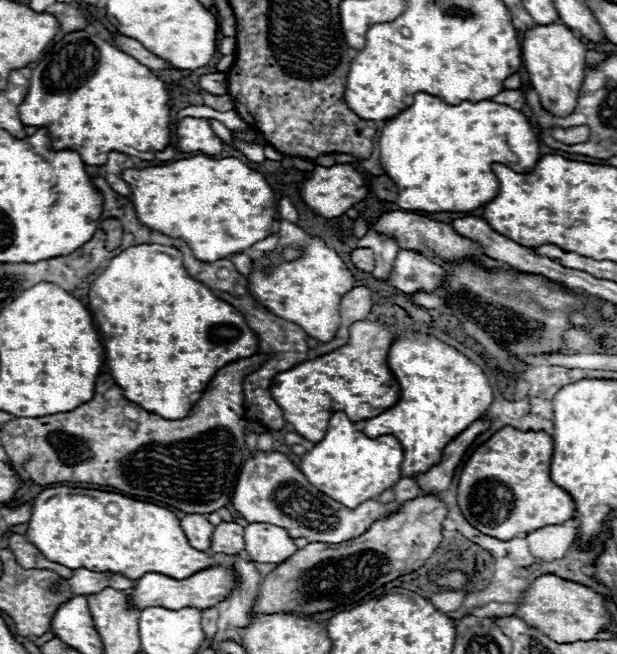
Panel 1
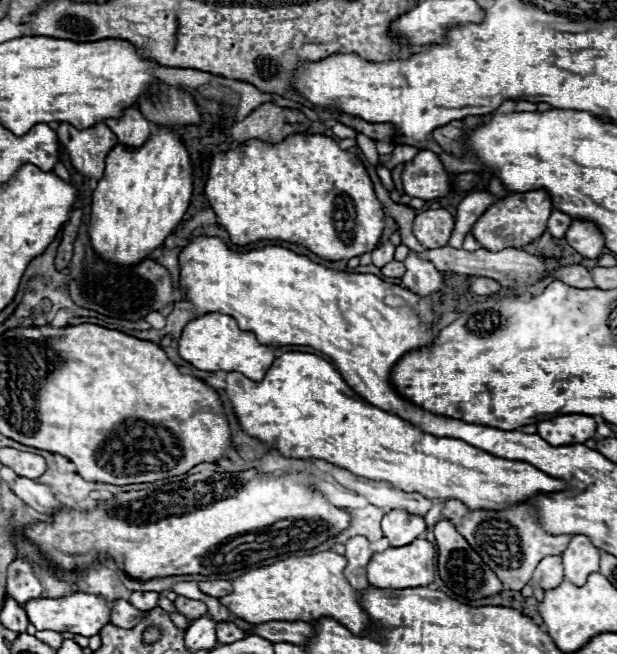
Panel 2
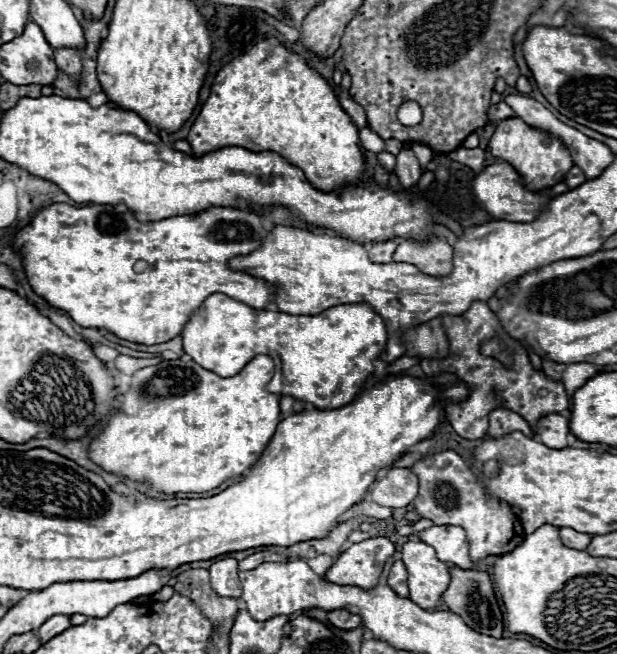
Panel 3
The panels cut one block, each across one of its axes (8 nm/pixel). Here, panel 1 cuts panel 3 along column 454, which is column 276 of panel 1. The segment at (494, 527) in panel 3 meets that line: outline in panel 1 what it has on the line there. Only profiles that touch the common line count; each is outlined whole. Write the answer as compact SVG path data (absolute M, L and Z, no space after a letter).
M256 452L254 458L248 458L242 466L240 478L234 488L232 506L246 518L250 524L266 522L284 528L290 538L306 538L308 542L328 542L340 544L350 538L364 534L376 520L388 518L392 512L400 508L400 502L378 502L368 500L354 510L340 506L326 494L320 494L300 470L280 452Z

